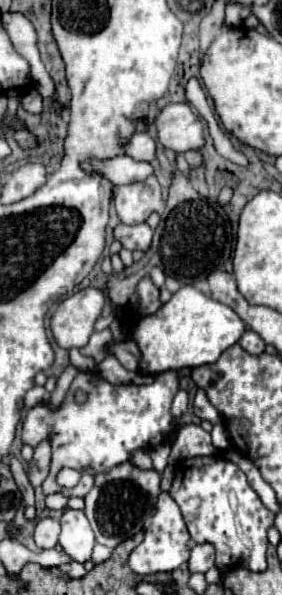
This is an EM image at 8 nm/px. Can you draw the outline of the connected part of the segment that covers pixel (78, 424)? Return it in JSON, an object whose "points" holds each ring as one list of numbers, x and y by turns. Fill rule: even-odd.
{"points":[[167,371,157,375,157,379,151,385,113,385,101,379,97,373,81,373,73,381,61,407,53,409,45,401,41,401,33,409,29,409,23,421,23,433,21,433,23,443,37,447,41,441,49,441,53,449,51,473,43,481,43,493,45,495,63,493,67,497,85,497,91,491,95,477,83,475,75,487,65,489,57,485,59,469,71,467,81,471,85,467,91,467,97,473,107,473,113,467,129,461,133,451,137,449,151,451,153,447,163,443,173,425,171,401,177,391,179,391,177,371],[77,389,87,391,89,397,85,405,77,405,73,401,73,391]]}

